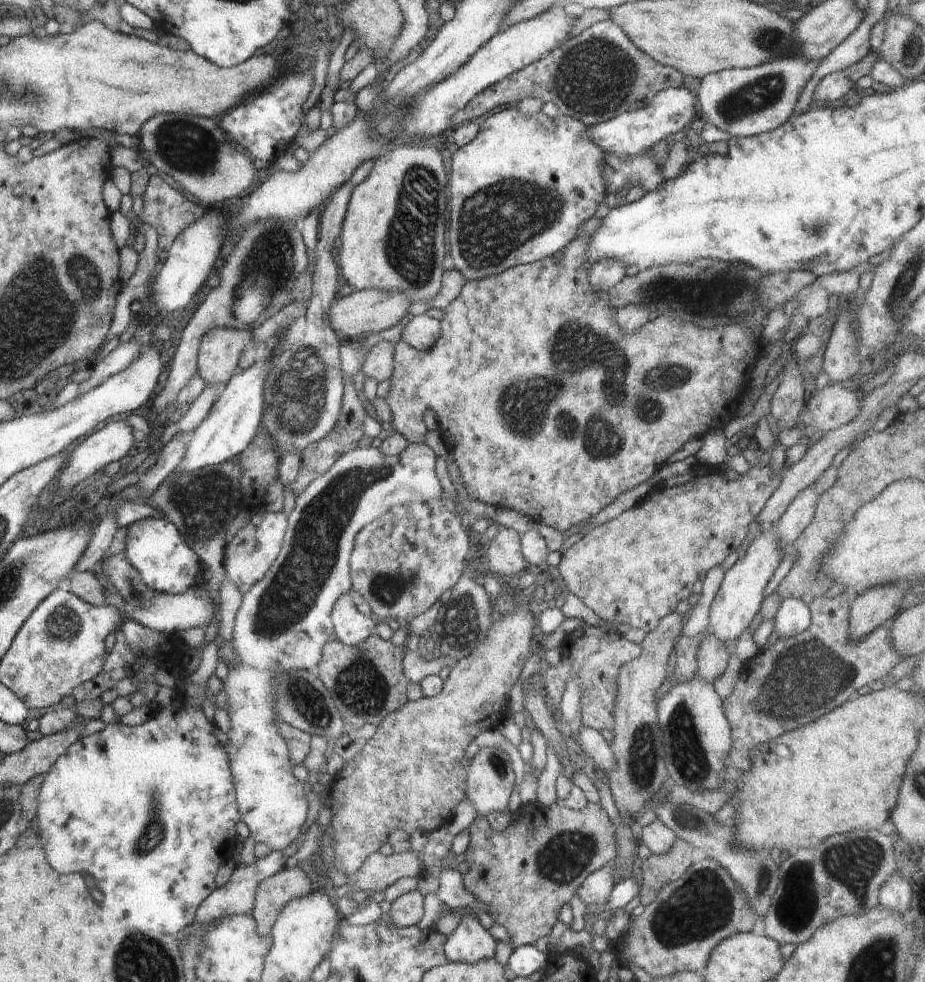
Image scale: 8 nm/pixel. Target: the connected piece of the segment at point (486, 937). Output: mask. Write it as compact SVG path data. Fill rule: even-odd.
M464 915L447 937L444 952L449 962L474 964L486 958L494 958L497 940L472 915Z

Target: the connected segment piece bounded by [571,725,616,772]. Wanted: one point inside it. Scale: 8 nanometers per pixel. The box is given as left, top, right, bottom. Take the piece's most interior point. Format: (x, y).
(589, 739)

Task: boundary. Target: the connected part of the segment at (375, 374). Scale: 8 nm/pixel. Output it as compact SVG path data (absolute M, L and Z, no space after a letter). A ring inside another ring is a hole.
M382 340L367 352L362 368L365 378L374 378L379 383L391 378L394 368L395 343Z

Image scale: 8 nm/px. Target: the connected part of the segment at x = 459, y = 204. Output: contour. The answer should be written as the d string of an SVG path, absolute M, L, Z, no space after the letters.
M515 107L504 108L496 114L492 114L480 124L480 130L476 134L476 138L472 142L468 142L466 146L461 146L452 155L452 172L450 172L450 256L454 260L454 266L466 281L482 280L488 276L496 276L513 266L519 264L530 264L543 258L550 258L571 240L578 236L578 228L580 224L584 224L586 220L594 217L598 206L602 204L605 196L608 194L606 184L602 180L602 168L604 168L604 151L600 146L588 136L588 125L582 120L570 118L559 113L558 116L552 118L546 116L542 111L532 116L522 114Z

